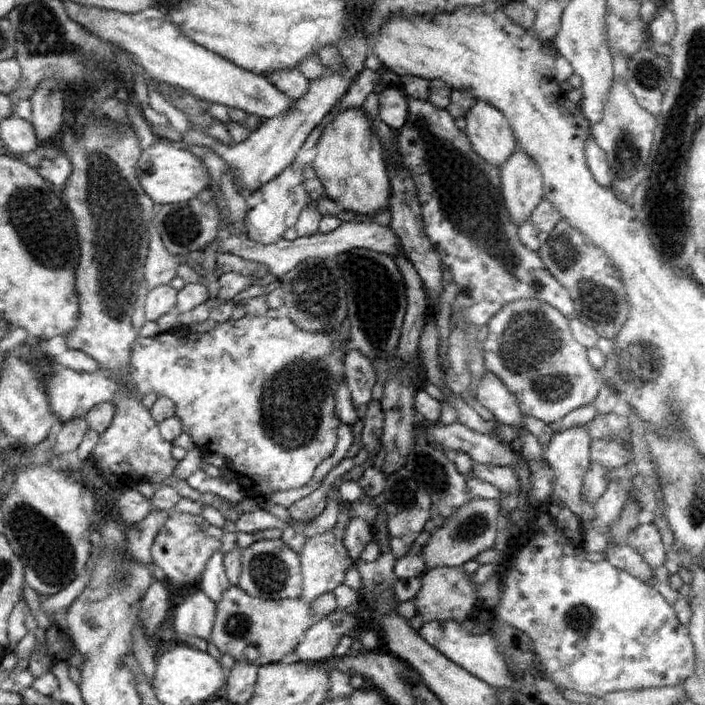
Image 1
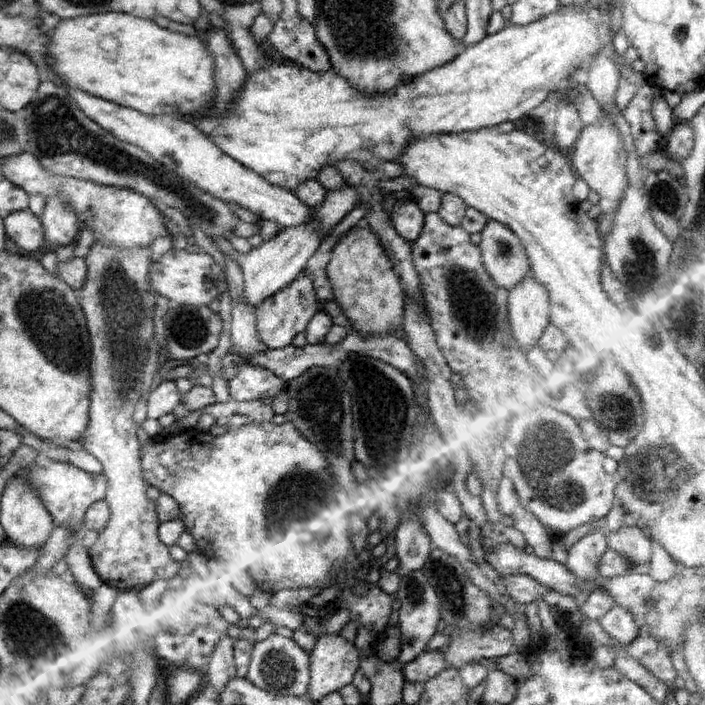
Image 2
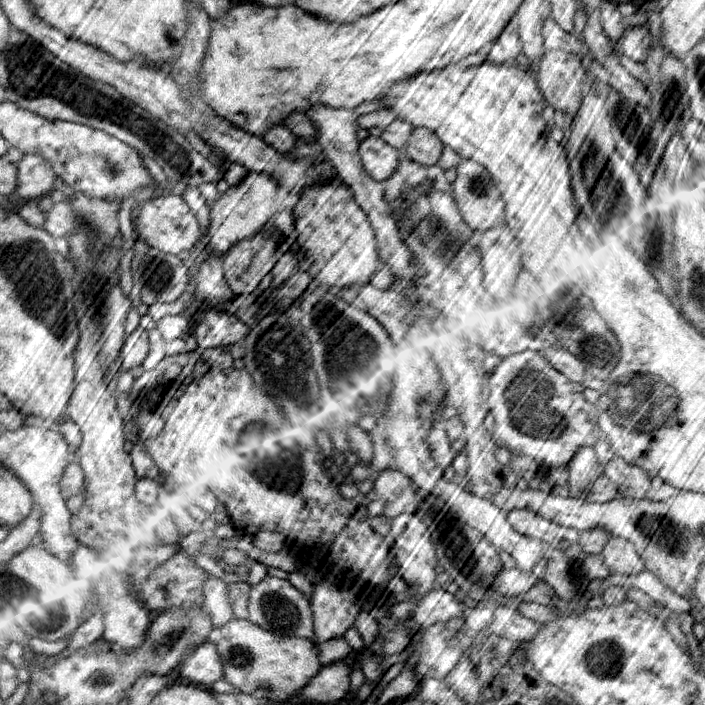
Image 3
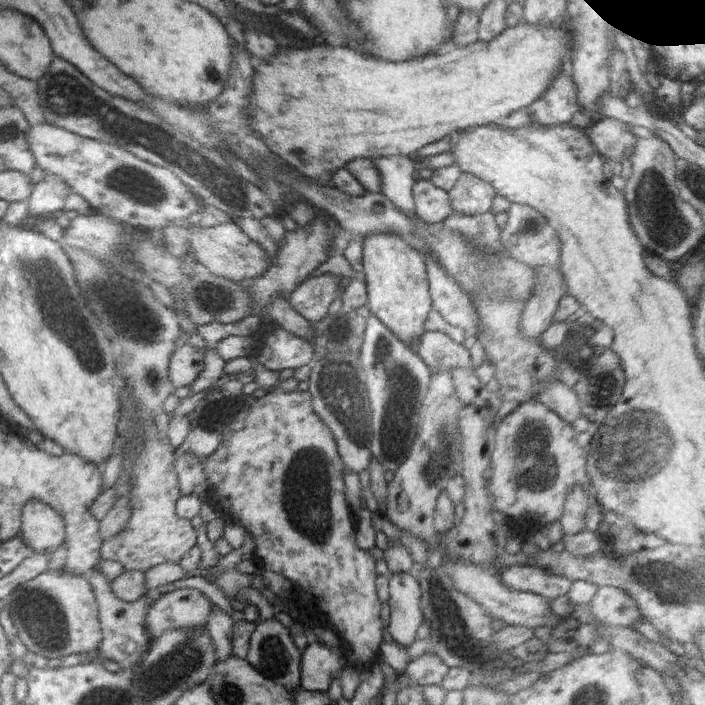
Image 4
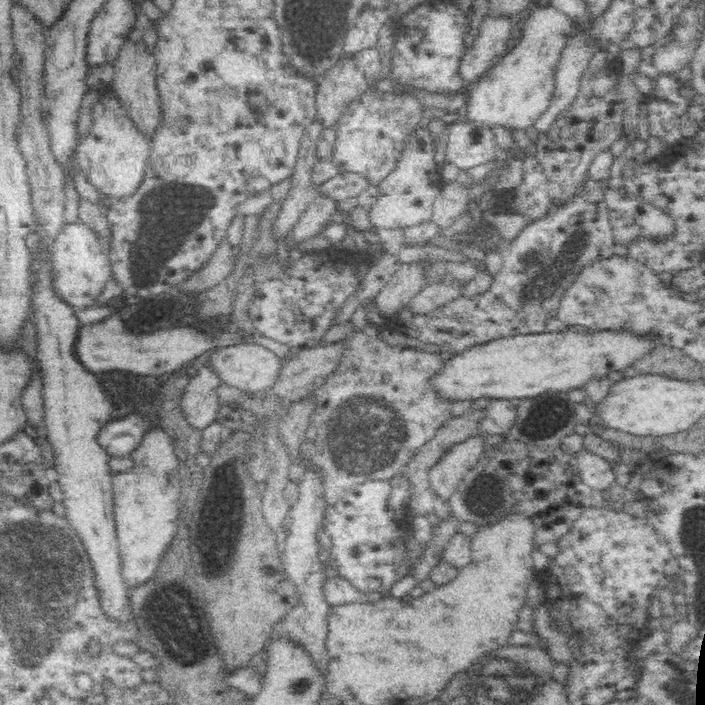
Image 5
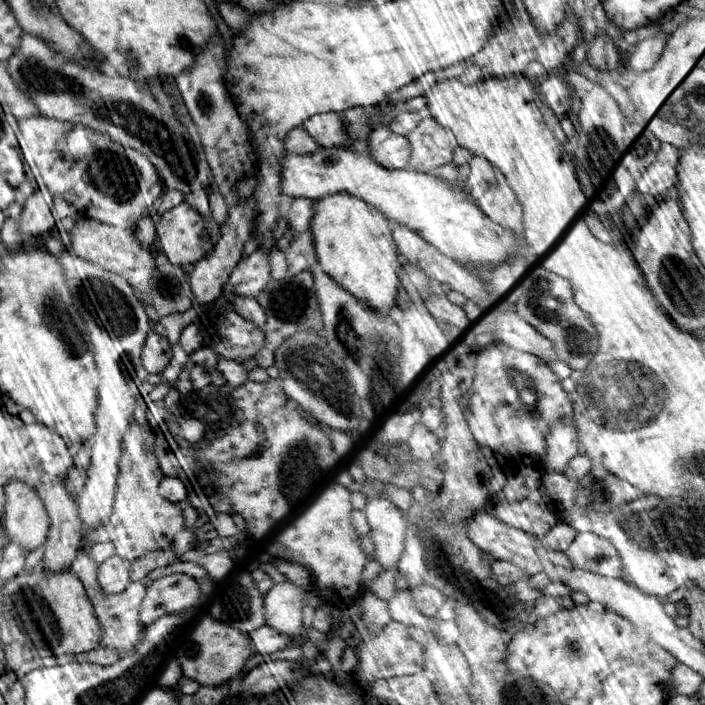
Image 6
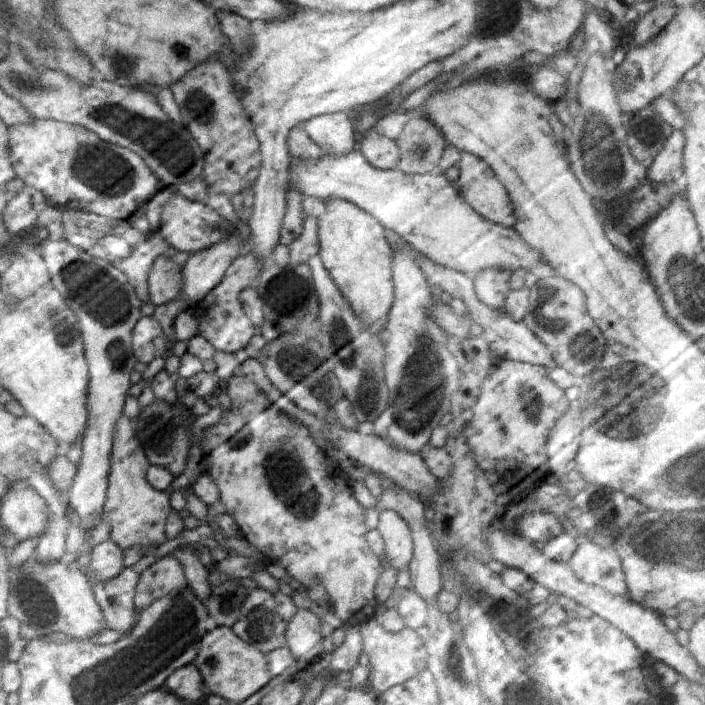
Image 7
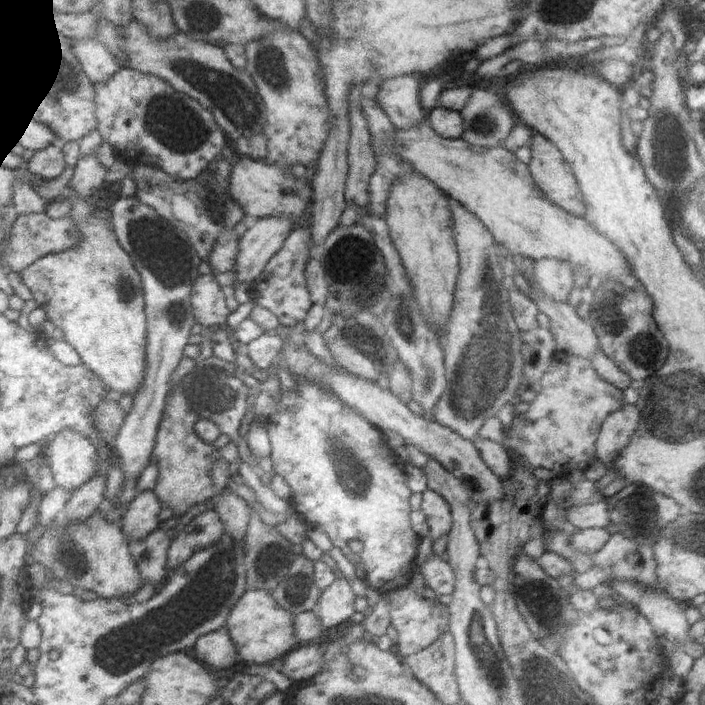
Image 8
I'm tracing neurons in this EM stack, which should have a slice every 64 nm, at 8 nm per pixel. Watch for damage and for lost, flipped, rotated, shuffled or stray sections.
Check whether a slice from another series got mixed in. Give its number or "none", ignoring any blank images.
5

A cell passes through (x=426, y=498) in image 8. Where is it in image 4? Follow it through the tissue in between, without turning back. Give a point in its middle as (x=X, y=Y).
(x=405, y=601)

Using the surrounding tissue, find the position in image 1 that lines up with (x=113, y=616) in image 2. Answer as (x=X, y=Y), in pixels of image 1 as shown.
(x=114, y=514)

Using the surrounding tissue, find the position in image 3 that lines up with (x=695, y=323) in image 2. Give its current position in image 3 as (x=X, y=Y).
(x=672, y=267)

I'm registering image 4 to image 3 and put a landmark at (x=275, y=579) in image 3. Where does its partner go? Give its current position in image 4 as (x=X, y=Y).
(x=279, y=623)

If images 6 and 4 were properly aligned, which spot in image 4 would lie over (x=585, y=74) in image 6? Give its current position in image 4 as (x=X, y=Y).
(x=636, y=122)

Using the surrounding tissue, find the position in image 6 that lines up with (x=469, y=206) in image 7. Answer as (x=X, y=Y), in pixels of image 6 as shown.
(x=480, y=208)

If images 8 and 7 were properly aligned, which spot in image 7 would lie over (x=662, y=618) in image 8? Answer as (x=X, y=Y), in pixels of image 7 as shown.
(x=643, y=636)

